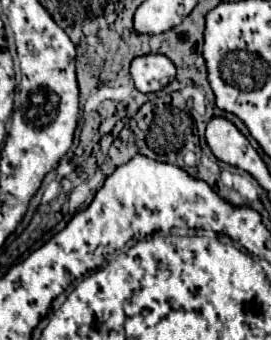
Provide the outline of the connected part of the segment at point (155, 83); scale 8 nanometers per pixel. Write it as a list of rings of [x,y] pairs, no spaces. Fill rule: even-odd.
[[[145,54],[131,62],[131,76],[139,92],[157,92],[175,80],[175,64],[165,54]]]

